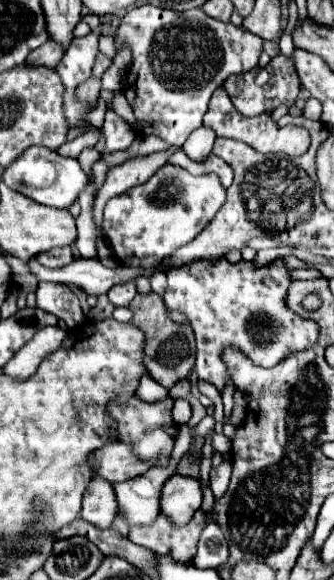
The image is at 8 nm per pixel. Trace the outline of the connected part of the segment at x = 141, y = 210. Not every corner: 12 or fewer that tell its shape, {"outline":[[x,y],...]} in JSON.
{"outline":[[163,165],[107,201],[121,265],[153,269],[213,221],[225,189]]}

